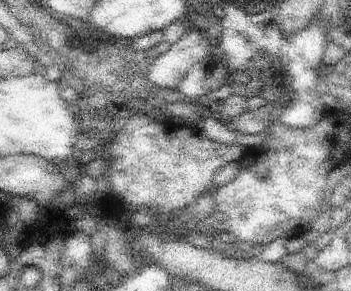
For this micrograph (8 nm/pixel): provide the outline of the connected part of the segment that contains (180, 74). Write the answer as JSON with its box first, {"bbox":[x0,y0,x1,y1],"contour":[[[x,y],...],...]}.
{"bbox":[146,23,216,91],"contour":[[[188,23],[186,35],[180,41],[171,44],[170,49],[150,65],[146,73],[148,81],[164,89],[178,91],[178,86],[184,81],[190,68],[212,51],[216,51],[216,47],[208,43],[200,32]]]}

